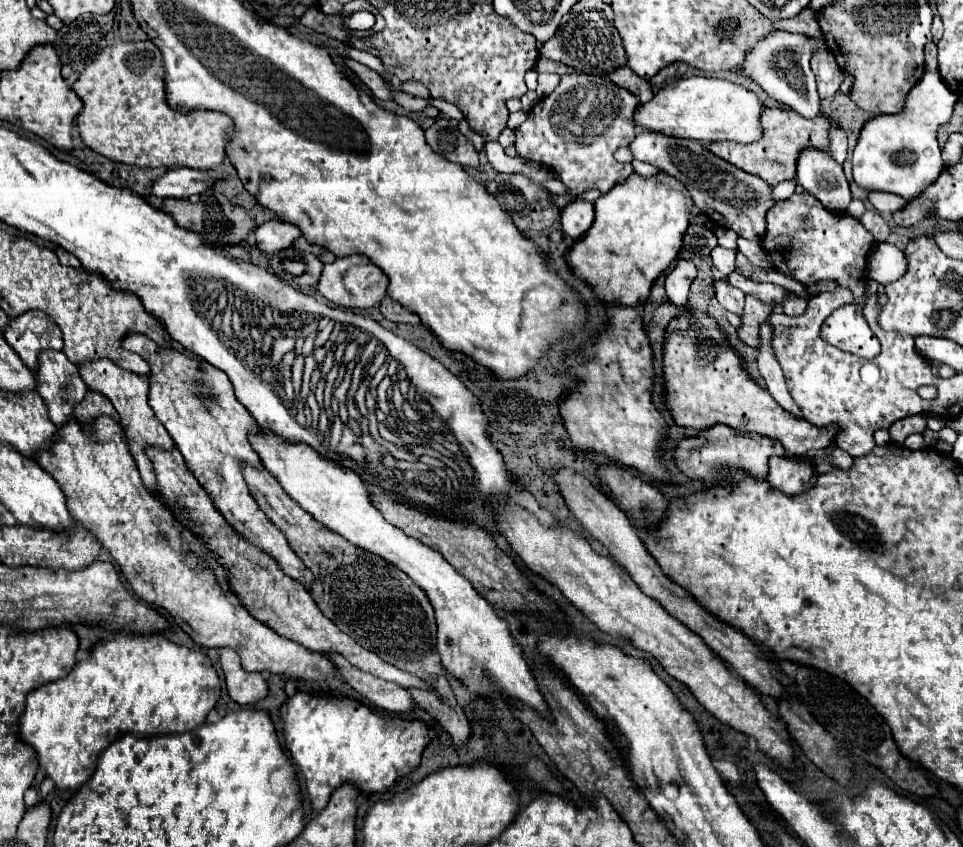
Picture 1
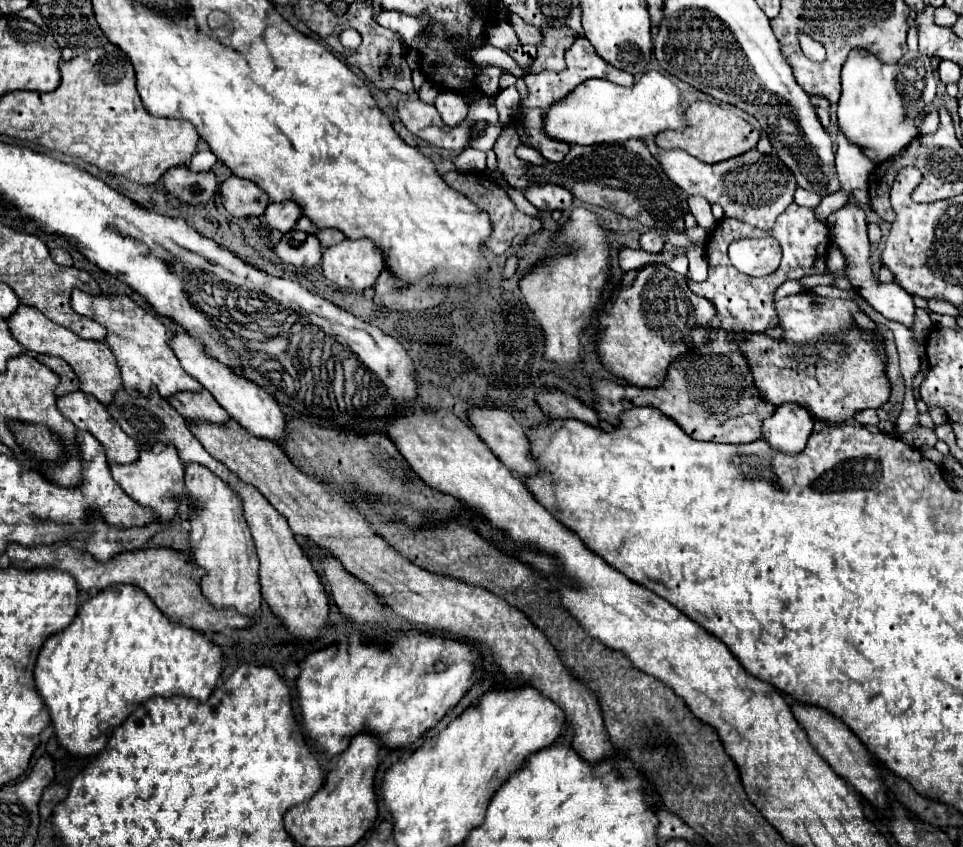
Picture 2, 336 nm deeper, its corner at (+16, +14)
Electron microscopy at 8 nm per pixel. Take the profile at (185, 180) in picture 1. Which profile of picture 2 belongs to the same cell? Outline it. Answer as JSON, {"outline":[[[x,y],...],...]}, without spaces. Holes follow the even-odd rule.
{"outline":[[[228,176],[220,182],[220,198],[224,208],[240,218],[262,216],[268,206],[268,196],[256,184],[238,176]]]}

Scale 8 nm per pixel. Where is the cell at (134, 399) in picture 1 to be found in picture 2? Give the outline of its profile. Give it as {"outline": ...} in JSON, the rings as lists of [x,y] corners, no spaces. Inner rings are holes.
{"outline":[[[20,304],[16,314],[12,318],[8,318],[8,324],[12,324],[12,334],[30,352],[34,352],[34,354],[50,354],[50,356],[64,358],[74,368],[74,372],[76,372],[76,376],[80,380],[80,390],[84,394],[92,394],[102,404],[108,404],[116,396],[116,392],[122,390],[120,370],[118,370],[116,358],[114,358],[112,350],[108,350],[106,342],[92,342],[92,340],[88,342],[88,340],[80,338],[78,334],[70,332],[68,328],[58,326],[56,322],[48,320],[40,310],[32,308],[32,306],[24,306],[24,304]]]}

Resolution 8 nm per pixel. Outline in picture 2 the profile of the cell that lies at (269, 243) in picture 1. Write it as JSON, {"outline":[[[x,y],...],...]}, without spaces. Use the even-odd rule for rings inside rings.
{"outline":[[[286,200],[286,202],[280,202],[280,204],[268,204],[264,214],[262,214],[262,220],[266,222],[266,228],[268,230],[278,230],[278,232],[288,232],[294,228],[296,220],[302,216],[300,208]]]}

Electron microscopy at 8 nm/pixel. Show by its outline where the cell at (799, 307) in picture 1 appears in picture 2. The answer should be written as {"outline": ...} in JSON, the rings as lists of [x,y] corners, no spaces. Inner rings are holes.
{"outline":[[[812,275],[798,280],[805,289],[813,289],[817,285],[832,285],[833,278],[829,275]]]}

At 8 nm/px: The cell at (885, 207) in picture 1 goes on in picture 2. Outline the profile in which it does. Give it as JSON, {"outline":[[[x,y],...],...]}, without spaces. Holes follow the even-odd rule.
{"outline":[[[838,132],[838,152],[836,170],[840,180],[840,190],[852,194],[856,188],[868,188],[870,172],[874,170],[872,160],[868,160],[856,144],[850,144],[842,132]]]}

